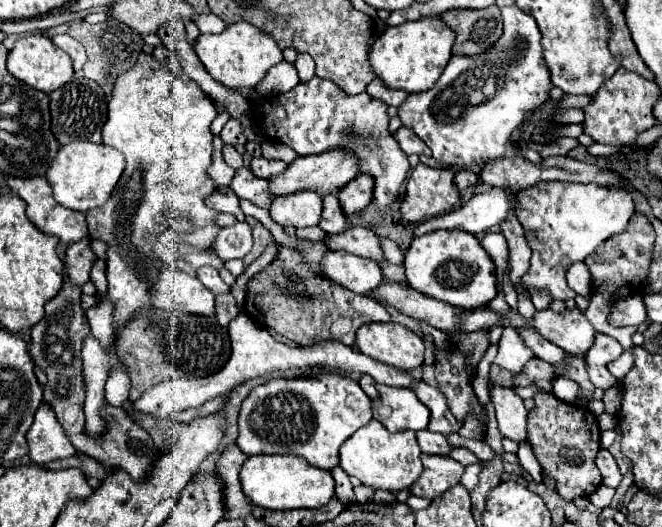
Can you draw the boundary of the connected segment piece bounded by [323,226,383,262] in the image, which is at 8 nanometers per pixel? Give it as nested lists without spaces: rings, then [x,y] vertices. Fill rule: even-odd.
[[[363,226],[349,228],[341,234],[327,234],[323,238],[323,242],[329,250],[345,250],[349,254],[373,258],[375,262],[383,260],[383,252],[381,252],[381,246],[379,246],[375,234]]]

